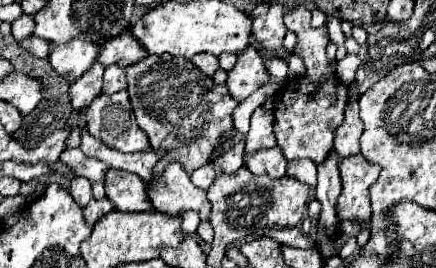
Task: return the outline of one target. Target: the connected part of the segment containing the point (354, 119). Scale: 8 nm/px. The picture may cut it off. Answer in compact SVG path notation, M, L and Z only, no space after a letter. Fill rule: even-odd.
M350 101L346 105L346 117L342 125L336 129L334 147L340 153L340 157L356 155L360 153L360 135L362 135L362 119L358 117L358 101Z

